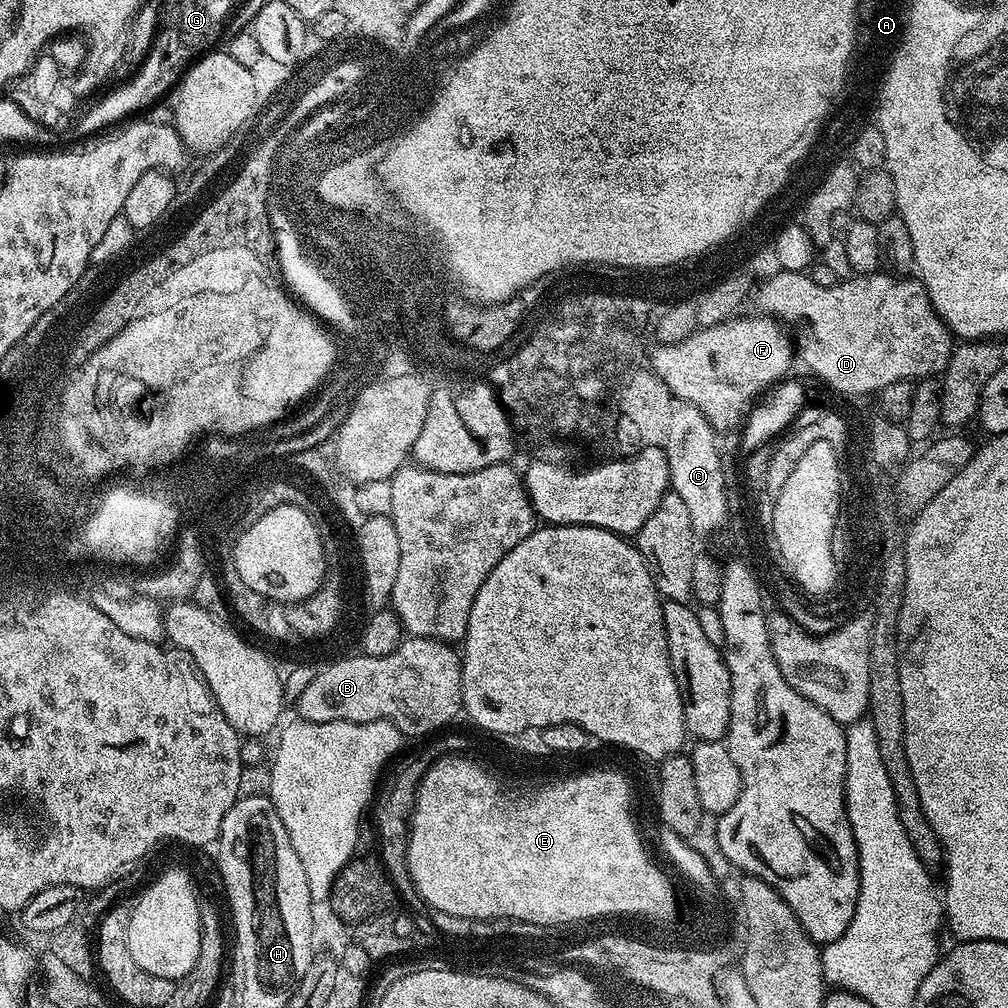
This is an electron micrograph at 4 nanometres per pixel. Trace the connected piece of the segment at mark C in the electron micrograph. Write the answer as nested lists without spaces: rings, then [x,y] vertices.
[[[669,396],[671,403],[671,411],[668,412],[666,418],[660,420],[660,430],[656,430],[650,438],[647,447],[662,450],[662,454],[666,454],[666,462],[670,466],[670,478],[672,479],[670,488],[678,494],[678,498],[682,498],[682,502],[686,502],[687,508],[690,509],[690,522],[692,529],[695,530],[697,537],[704,538],[707,532],[718,533],[728,523],[727,512],[727,494],[729,485],[724,482],[724,464],[720,461],[720,450],[716,446],[718,433],[716,429],[710,426],[710,422],[702,414],[702,410],[698,410],[690,402],[686,402],[677,396]]]

